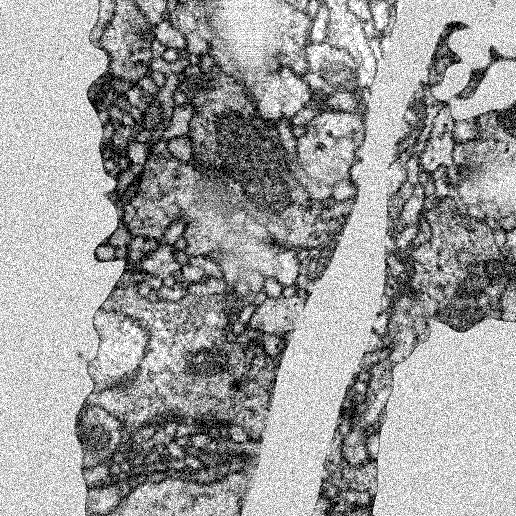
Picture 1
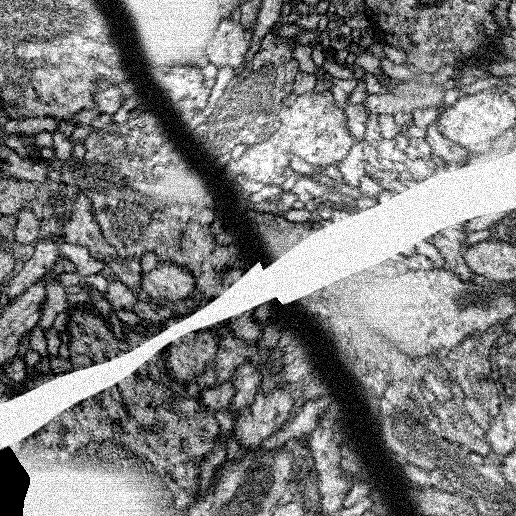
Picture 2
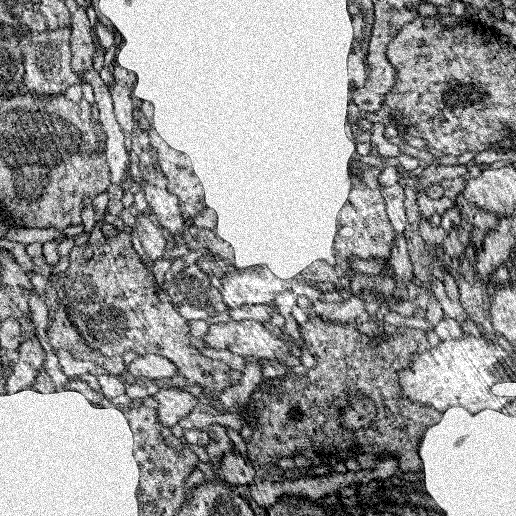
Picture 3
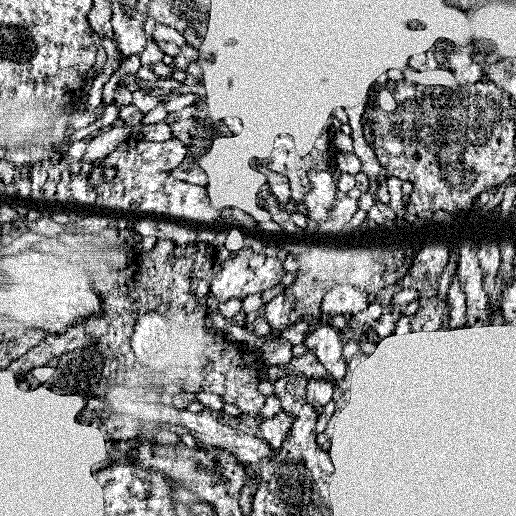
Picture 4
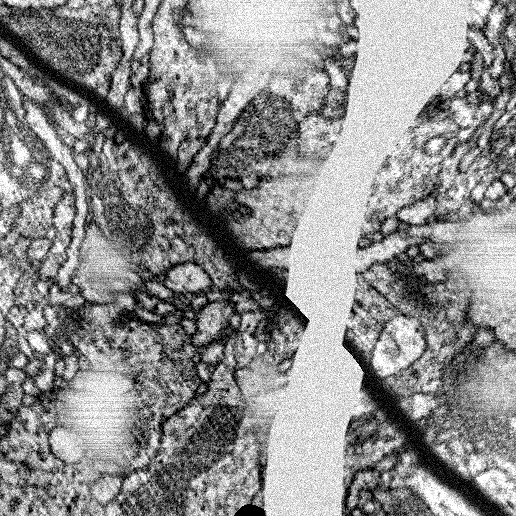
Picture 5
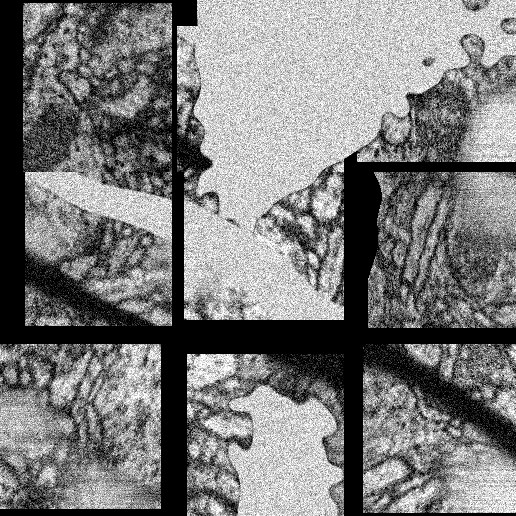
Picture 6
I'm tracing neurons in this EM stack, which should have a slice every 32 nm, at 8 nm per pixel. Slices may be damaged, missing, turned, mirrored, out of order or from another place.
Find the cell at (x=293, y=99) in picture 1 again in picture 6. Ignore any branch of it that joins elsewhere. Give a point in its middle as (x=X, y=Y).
(x=326, y=205)

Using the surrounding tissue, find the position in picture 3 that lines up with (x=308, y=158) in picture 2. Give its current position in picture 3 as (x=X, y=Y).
(x=363, y=255)

